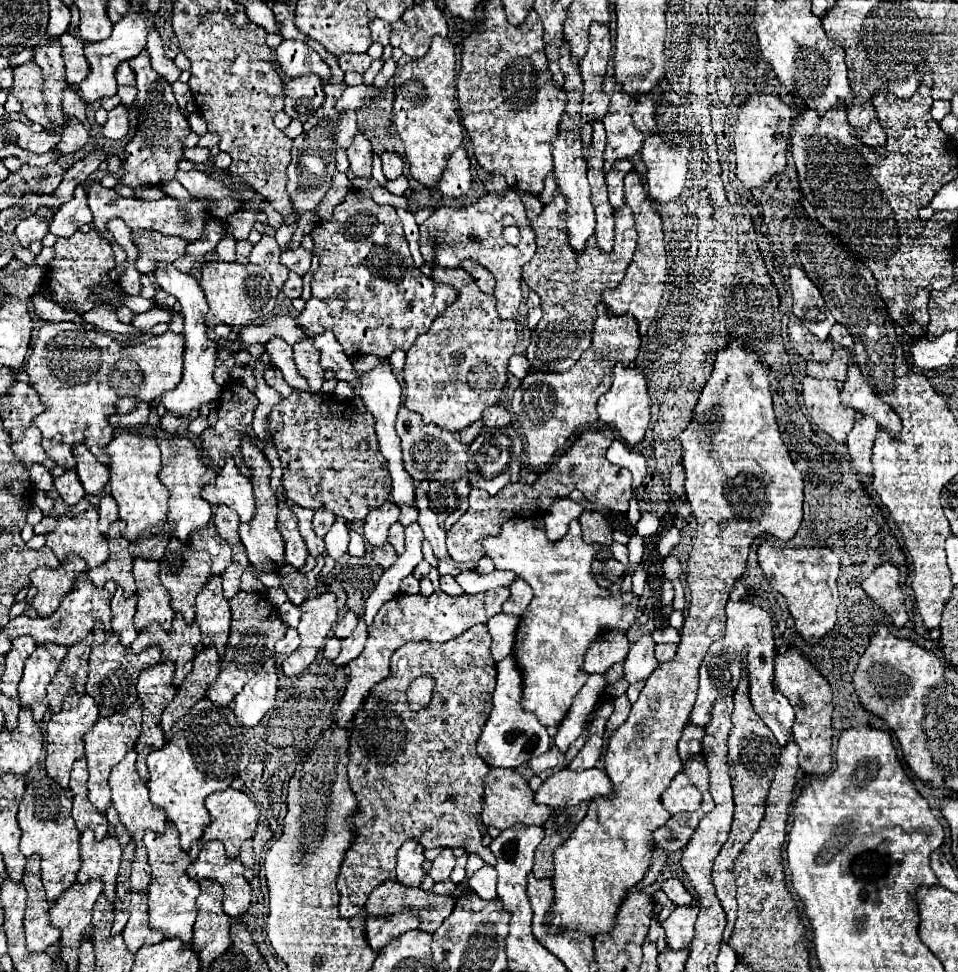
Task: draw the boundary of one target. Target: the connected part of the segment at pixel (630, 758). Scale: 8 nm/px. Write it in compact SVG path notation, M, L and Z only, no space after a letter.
M731 342L727 348L717 352L713 374L705 382L699 402L693 408L691 422L679 434L679 440L683 444L683 466L687 474L685 490L691 510L697 518L697 536L691 548L691 558L687 560L687 586L691 592L689 612L681 628L681 642L677 646L675 658L667 664L661 664L647 678L645 688L641 690L639 700L633 704L629 718L613 732L609 740L605 754L605 772L609 774L613 784L611 792L607 796L595 796L589 802L587 816L571 832L569 840L565 840L565 844L561 844L553 852L555 900L545 922L555 928L555 932L577 930L593 938L615 928L615 918L625 900L625 894L645 876L651 864L653 832L665 826L671 818L671 814L661 804L661 794L669 788L671 780L683 768L683 762L677 756L677 742L695 702L699 666L707 648L723 636L725 604L735 580L745 572L749 546L756 537L763 534L773 534L785 542L791 540L803 518L803 478L793 464L775 422L769 372L759 356L743 344Z

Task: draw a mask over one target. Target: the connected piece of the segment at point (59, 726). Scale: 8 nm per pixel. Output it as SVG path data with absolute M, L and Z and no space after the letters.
M75 690L65 698L63 708L59 714L53 714L49 724L47 724L47 774L59 782L59 786L67 788L69 786L69 772L73 762L83 756L83 736L91 724L95 724L99 716L99 708L95 700L89 694L79 696Z

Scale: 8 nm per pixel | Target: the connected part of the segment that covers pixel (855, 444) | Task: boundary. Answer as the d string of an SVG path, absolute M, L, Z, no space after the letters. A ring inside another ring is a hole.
M861 414L855 420L853 430L847 434L847 446L851 452L851 464L861 474L871 474L873 466L871 466L871 448L873 448L873 440L877 434L879 426L875 422L875 418Z

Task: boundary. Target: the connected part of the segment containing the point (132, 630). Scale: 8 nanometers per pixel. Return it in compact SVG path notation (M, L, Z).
M119 588L115 590L115 594L111 598L111 612L113 612L111 626L113 626L113 632L119 636L119 640L123 640L123 646L129 646L137 636L137 628L133 622L135 606L137 606L135 594L125 598L123 590L119 590Z

